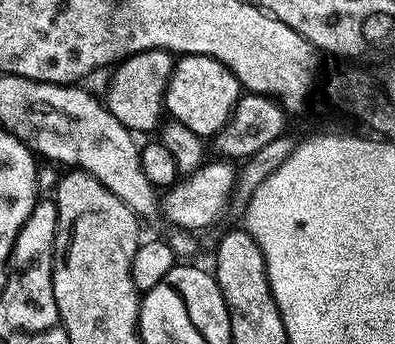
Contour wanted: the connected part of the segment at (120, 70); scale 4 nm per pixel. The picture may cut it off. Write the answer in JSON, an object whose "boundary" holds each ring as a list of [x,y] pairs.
{"boundary":[[[163,48],[137,52],[121,61],[113,69],[114,77],[106,88],[106,96],[104,95],[106,109],[110,111],[112,118],[116,118],[116,122],[120,122],[134,134],[150,132],[154,127],[155,131],[164,116],[166,83],[170,81],[174,62],[175,57]]]}

